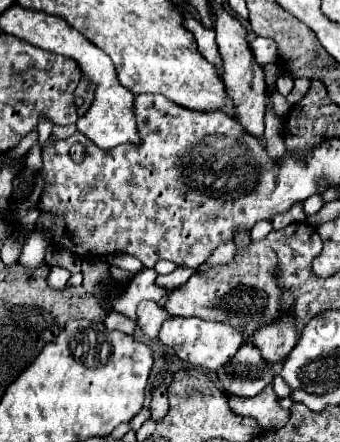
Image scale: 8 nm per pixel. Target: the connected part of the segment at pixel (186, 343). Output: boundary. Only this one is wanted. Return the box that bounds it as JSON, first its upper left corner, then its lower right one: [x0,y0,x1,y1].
[158,318,250,370]

